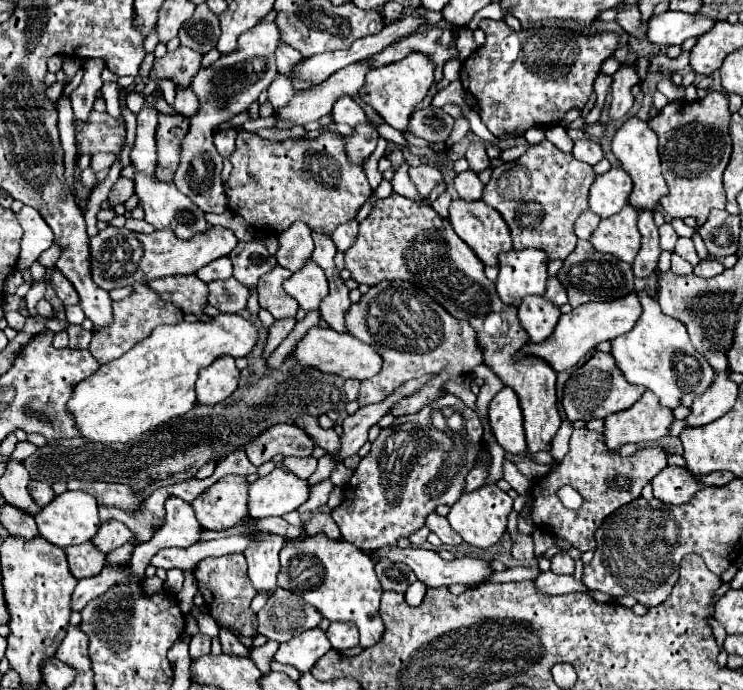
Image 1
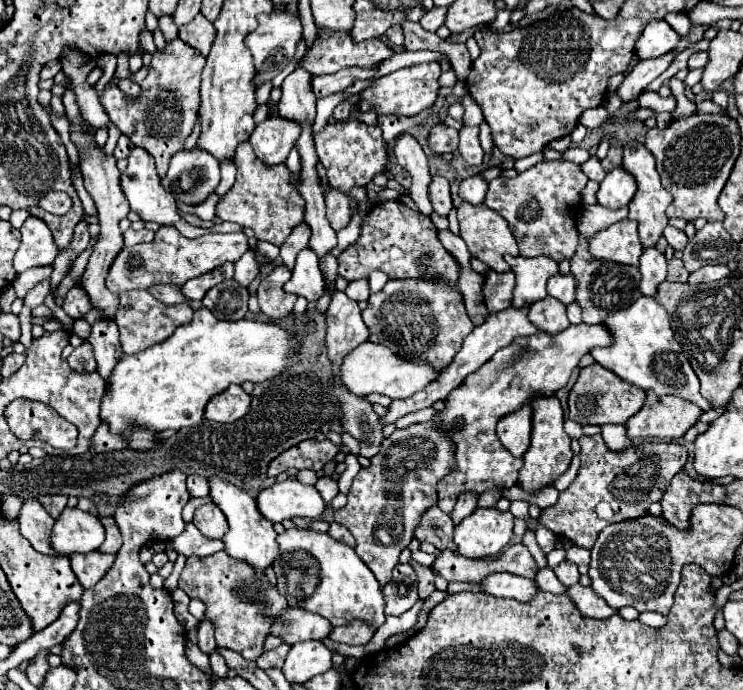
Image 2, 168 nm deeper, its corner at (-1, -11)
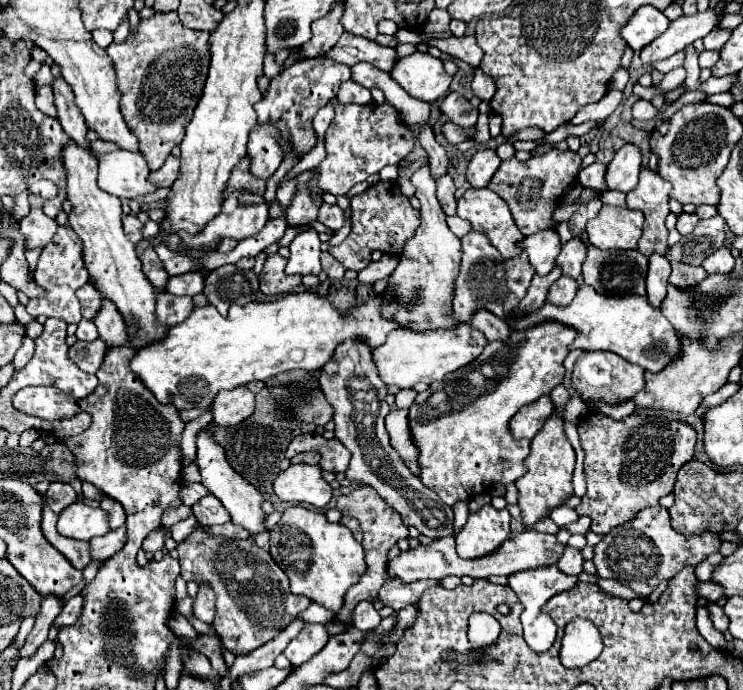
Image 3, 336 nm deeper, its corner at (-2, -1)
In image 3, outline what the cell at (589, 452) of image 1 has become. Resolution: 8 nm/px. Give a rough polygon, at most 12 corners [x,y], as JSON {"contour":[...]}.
{"contour":[[585,415],[587,493],[609,533],[673,491],[697,431],[683,421]]}

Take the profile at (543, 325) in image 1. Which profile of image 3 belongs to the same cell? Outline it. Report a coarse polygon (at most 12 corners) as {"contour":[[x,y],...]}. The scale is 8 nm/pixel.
{"contour":[[569,275],[551,285],[547,299],[567,305],[577,293],[577,281]]}

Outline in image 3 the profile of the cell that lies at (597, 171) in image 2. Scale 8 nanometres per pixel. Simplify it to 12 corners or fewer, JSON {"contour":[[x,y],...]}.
{"contour":[[591,163],[581,169],[579,183],[599,193],[609,191],[605,165]]}

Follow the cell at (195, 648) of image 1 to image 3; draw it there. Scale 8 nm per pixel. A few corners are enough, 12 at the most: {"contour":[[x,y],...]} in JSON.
{"contour":[[199,585],[193,615],[203,623],[215,619],[215,593]]}

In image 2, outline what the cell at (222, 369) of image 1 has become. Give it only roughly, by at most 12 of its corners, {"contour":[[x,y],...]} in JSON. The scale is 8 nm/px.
{"contour":[[230,385],[206,405],[206,419],[232,423],[250,409],[250,395]]}

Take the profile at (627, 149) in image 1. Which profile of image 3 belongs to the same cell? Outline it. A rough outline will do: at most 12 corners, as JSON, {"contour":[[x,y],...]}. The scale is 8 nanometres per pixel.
{"contour":[[645,167],[627,207],[645,215],[637,251],[667,253],[667,181]]}

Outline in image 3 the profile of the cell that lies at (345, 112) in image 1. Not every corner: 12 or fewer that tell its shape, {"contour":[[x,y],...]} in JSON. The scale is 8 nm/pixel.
{"contour":[[355,81],[339,89],[339,103],[371,103],[371,93]]}

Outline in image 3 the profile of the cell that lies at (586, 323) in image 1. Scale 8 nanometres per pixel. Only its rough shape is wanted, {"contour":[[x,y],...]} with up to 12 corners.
{"contour":[[559,323],[417,393],[421,483],[453,507],[523,477],[509,421],[563,381]]}

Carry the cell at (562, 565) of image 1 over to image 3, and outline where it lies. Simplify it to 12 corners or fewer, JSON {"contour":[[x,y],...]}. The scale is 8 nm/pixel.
{"contour":[[567,547],[557,567],[567,575],[583,571],[581,551]]}

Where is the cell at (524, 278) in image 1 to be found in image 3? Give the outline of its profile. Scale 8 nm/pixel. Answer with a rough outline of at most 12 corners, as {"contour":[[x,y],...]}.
{"contour":[[555,229],[525,237],[527,251],[539,275],[555,267],[561,241]]}

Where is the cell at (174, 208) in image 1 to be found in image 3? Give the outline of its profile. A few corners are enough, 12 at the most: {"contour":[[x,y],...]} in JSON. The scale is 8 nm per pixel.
{"contour":[[143,153],[99,157],[99,189],[121,199],[155,191]]}

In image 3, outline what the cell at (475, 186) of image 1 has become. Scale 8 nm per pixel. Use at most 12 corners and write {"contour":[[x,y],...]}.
{"contour":[[479,149],[469,161],[471,187],[487,187],[501,165],[495,149]]}

